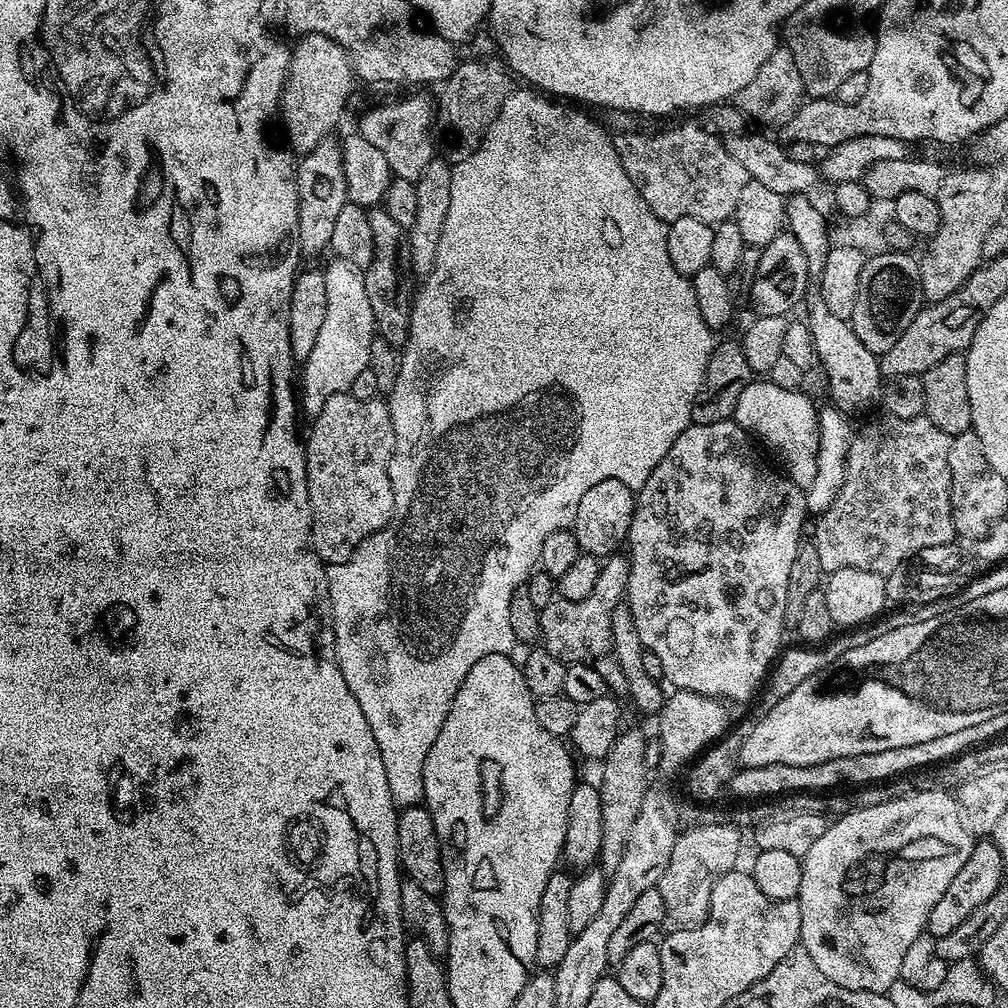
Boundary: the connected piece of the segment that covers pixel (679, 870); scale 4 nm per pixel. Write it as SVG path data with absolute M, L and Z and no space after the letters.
M698 824L677 835L674 854L670 854L670 862L666 862L666 870L658 885L662 899L666 902L669 921L677 920L675 923L680 926L695 926L707 918L714 882L718 882L722 874L731 872L737 867L740 836L741 829L735 828L733 824L718 826Z

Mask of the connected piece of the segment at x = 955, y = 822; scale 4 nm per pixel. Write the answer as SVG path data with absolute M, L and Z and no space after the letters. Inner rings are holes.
M941 790L938 792L916 792L912 796L903 796L897 800L890 802L882 802L878 806L866 806L865 808L853 807L852 811L844 816L837 816L831 821L826 830L826 834L822 834L822 838L818 842L814 842L814 850L810 854L806 854L802 858L802 907L804 909L804 931L802 933L802 946L806 950L806 954L810 954L814 958L814 966L818 966L818 970L822 970L822 974L826 974L826 978L830 978L830 982L838 982L838 986L842 986L846 990L858 990L859 992L878 992L881 994L887 993L889 986L895 980L900 979L899 970L902 965L902 958L906 955L906 950L913 945L914 940L918 938L928 927L928 919L930 918L930 910L934 910L934 906L938 902L938 898L942 898L942 894L946 894L946 889L949 888L950 882L954 882L954 877L958 875L958 870L962 870L962 866L966 866L966 858L970 858L974 847L974 837L969 832L968 827L964 825L964 820L960 816L960 808L956 804L955 795L951 791Z

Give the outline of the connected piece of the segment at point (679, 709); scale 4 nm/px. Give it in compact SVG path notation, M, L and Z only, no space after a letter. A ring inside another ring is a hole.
M673 691L664 701L663 708L658 713L660 719L660 732L658 738L662 742L662 762L659 771L676 772L679 768L687 769L709 747L713 742L721 739L729 731L728 728L728 708L727 703L715 700L713 696L703 696L693 692Z

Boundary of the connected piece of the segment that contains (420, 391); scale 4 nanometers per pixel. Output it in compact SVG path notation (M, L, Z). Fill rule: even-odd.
M513 87L506 102L502 102L502 110L498 110L494 122L486 130L478 150L474 150L474 154L470 154L470 158L455 161L450 182L450 211L446 213L446 226L442 226L442 242L438 242L438 254L431 272L423 277L424 289L417 296L415 293L414 299L411 301L410 334L398 356L400 369L394 390L386 400L390 418L394 422L394 446L396 447L396 451L393 452L388 463L388 473L394 490L394 514L387 526L381 532L375 532L367 542L360 544L349 560L341 564L327 565L326 582L330 590L332 629L336 639L338 666L342 670L342 678L346 678L346 686L350 686L350 694L354 694L358 706L362 706L362 714L366 714L366 722L370 722L374 742L378 742L378 754L382 754L382 766L386 766L386 782L390 782L390 794L398 806L419 804L423 801L422 766L426 762L426 754L430 754L430 746L434 746L434 742L438 742L438 730L442 730L442 722L446 722L446 714L450 714L454 694L458 694L466 674L470 674L470 666L474 666L474 662L478 662L478 658L486 658L490 654L506 656L513 651L512 647L517 647L518 641L510 628L509 621L511 595L527 581L539 565L542 542L546 542L546 538L550 534L554 534L554 530L562 530L571 525L573 518L578 514L578 502L582 502L582 494L586 494L586 490L590 490L590 486L595 486L606 478L618 478L618 482L626 482L626 486L630 486L633 490L646 486L646 478L650 478L654 466L658 466L658 462L662 462L662 458L666 458L670 446L674 446L674 442L678 442L678 434L682 434L682 430L686 430L692 423L692 407L704 381L710 354L716 349L718 343L717 333L710 326L706 326L706 322L702 322L702 313L698 310L698 298L694 298L691 279L681 274L670 262L670 254L666 254L668 224L658 219L654 210L650 210L650 206L646 206L642 194L638 194L634 182L630 182L630 174L626 174L626 170L622 166L622 158L618 158L615 139L611 135L608 137L609 129L607 127L604 129L598 121L591 120L584 113L587 111L576 110L580 112L574 112L570 108L573 107L565 106L531 87Z

